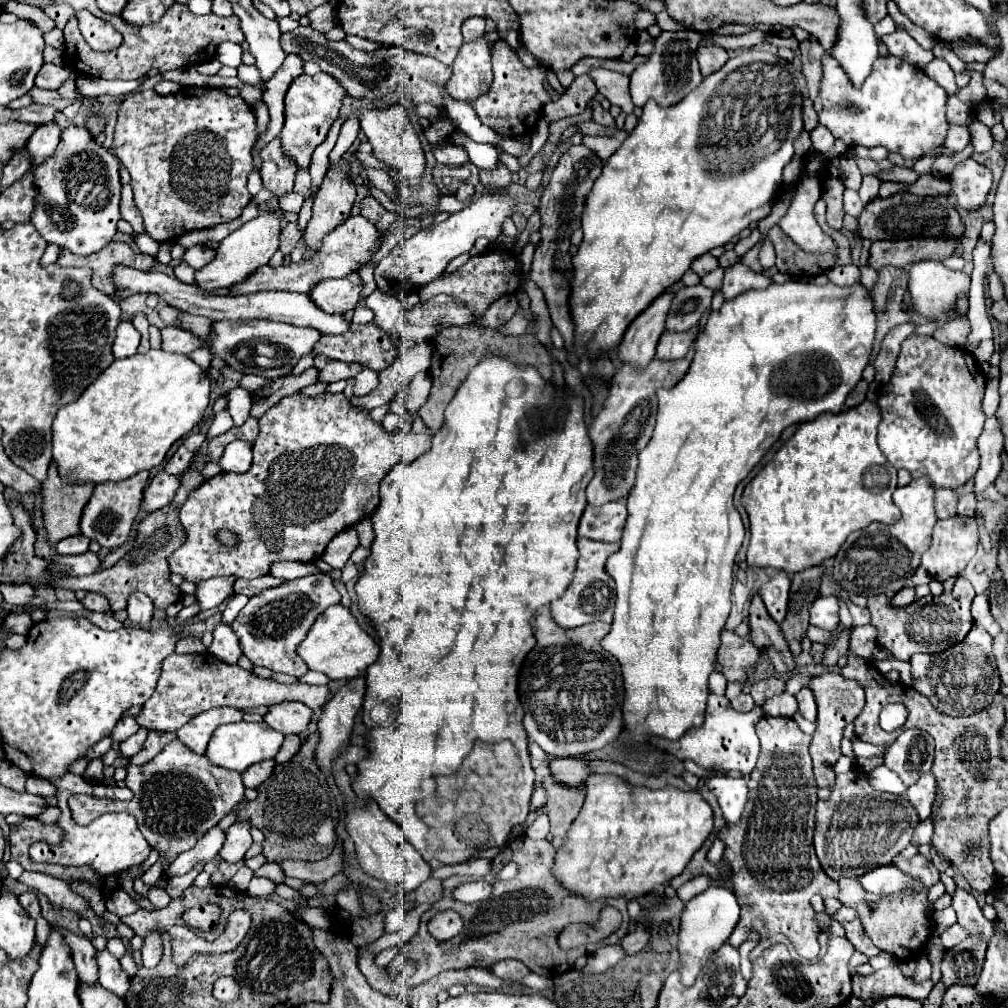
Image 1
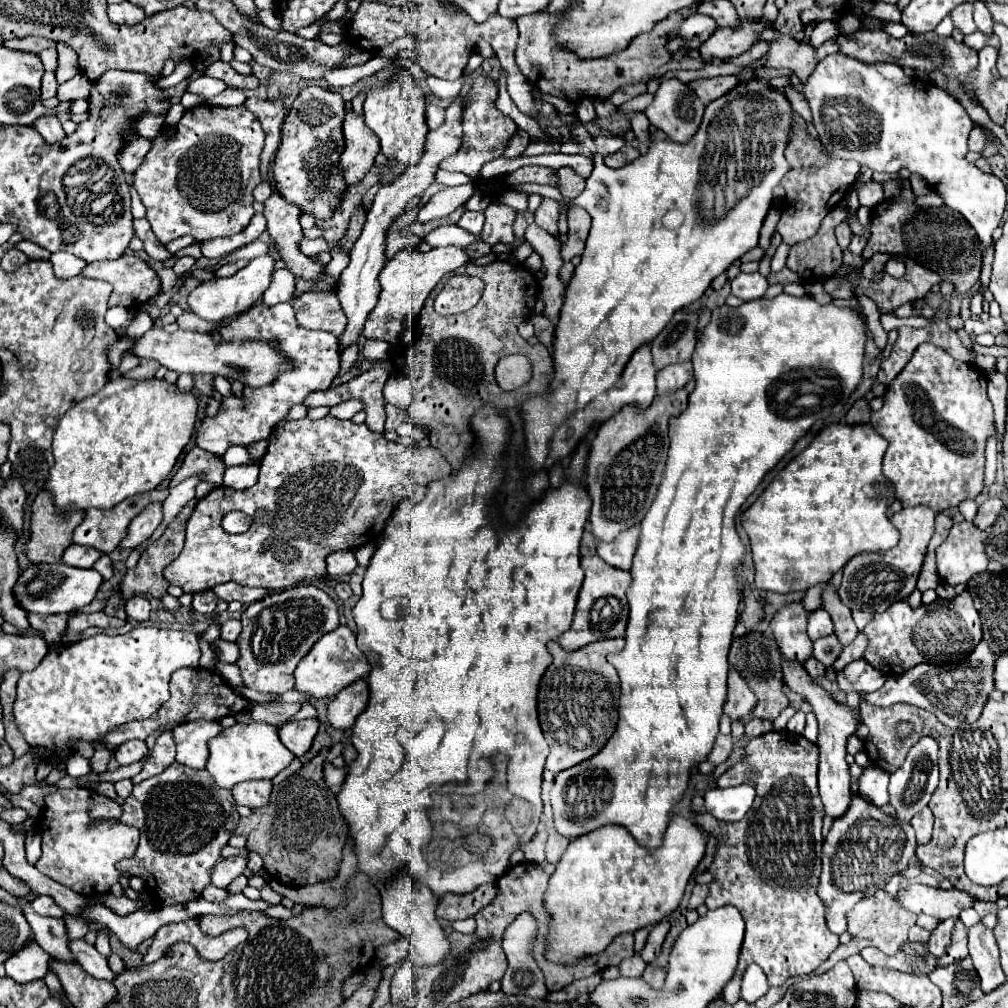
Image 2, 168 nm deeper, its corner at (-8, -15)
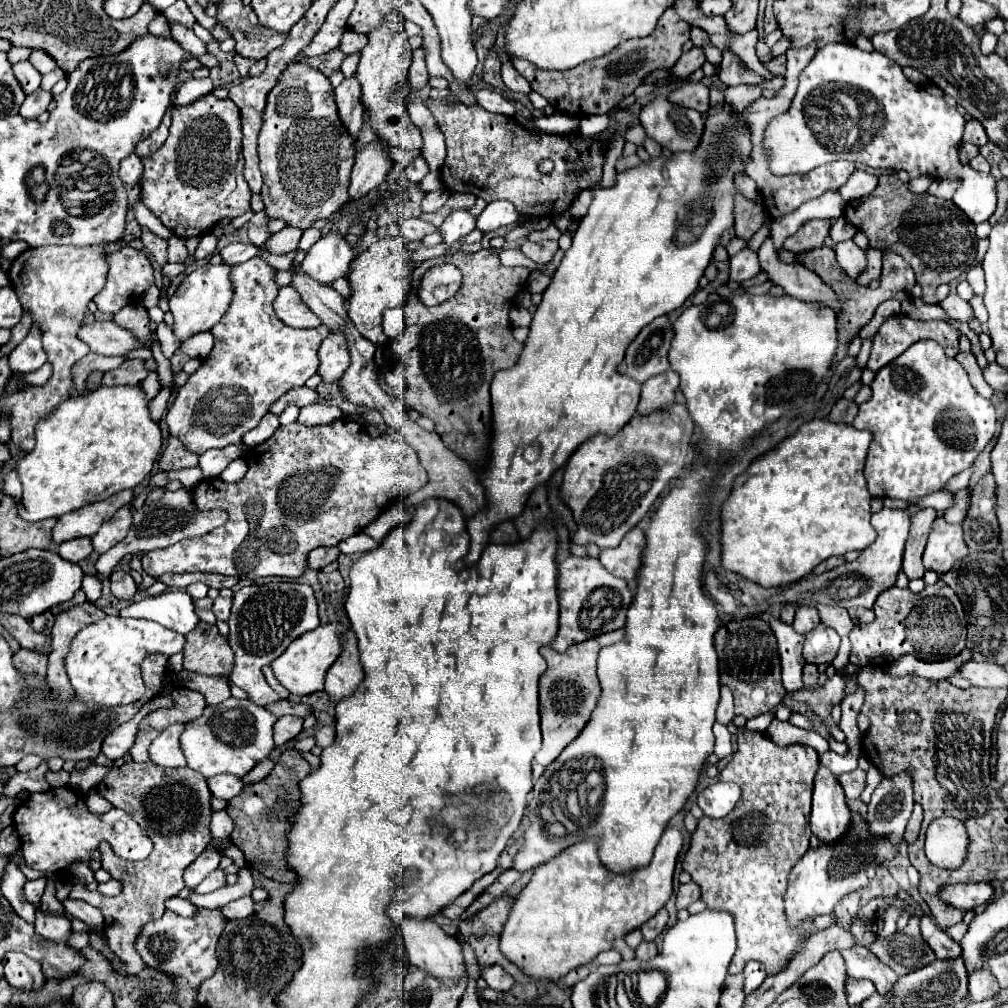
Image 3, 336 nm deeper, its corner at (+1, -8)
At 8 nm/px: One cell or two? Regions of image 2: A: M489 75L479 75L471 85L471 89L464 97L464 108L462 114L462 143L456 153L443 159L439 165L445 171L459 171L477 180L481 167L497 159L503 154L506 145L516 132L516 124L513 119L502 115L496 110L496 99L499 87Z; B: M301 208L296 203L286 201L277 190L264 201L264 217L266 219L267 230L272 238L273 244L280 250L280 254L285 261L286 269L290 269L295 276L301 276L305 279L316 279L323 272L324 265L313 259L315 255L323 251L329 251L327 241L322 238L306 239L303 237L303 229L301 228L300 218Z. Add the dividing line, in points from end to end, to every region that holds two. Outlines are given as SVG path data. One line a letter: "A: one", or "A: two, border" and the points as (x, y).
A: one
B: two, border (303, 237), (299, 240), (299, 249), (312, 258)

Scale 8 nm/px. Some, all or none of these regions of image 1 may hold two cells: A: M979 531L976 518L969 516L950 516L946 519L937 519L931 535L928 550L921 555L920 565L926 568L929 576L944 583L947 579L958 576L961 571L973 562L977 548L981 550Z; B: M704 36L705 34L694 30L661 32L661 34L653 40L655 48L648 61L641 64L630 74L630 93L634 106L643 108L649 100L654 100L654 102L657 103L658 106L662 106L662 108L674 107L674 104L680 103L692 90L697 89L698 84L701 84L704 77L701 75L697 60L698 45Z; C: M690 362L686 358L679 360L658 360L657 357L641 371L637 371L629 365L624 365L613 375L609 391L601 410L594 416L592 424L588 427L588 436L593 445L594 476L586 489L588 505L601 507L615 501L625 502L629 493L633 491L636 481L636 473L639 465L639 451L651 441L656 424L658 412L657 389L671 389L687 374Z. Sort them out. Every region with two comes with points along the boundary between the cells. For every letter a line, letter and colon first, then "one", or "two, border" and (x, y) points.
A: one
B: one
C: one

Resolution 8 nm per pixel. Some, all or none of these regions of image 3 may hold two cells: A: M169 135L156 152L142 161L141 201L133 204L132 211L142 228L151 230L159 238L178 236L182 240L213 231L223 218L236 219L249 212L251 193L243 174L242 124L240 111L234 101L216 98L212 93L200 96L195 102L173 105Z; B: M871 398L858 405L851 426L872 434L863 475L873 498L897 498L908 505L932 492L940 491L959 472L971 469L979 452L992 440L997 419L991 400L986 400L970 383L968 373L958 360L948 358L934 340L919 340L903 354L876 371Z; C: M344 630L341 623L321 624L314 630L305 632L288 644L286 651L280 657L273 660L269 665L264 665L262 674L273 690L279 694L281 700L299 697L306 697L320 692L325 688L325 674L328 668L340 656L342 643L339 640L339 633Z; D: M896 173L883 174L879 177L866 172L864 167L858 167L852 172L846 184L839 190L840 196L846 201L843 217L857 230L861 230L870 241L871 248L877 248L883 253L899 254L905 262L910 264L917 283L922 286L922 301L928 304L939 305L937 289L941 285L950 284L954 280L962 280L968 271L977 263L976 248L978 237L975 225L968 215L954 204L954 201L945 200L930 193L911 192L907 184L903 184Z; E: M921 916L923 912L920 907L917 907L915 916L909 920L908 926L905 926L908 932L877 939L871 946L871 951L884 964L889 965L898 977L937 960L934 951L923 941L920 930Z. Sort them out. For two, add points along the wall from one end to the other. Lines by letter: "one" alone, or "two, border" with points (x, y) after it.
A: two, border (141, 200), (157, 217), (173, 234)
B: one
C: two, border (270, 664), (269, 666), (275, 679), (291, 696)
D: two, border (878, 177), (875, 187), (869, 193), (851, 199), (847, 203)
E: one

